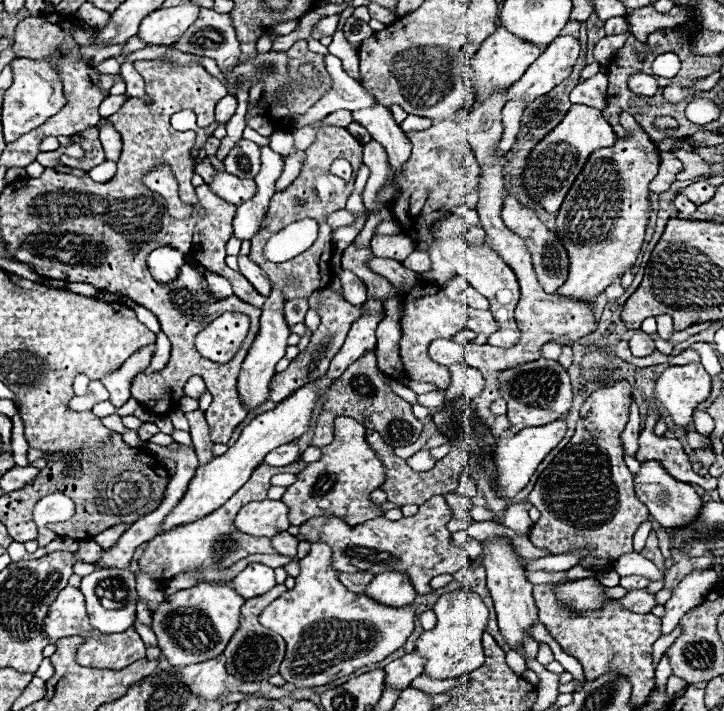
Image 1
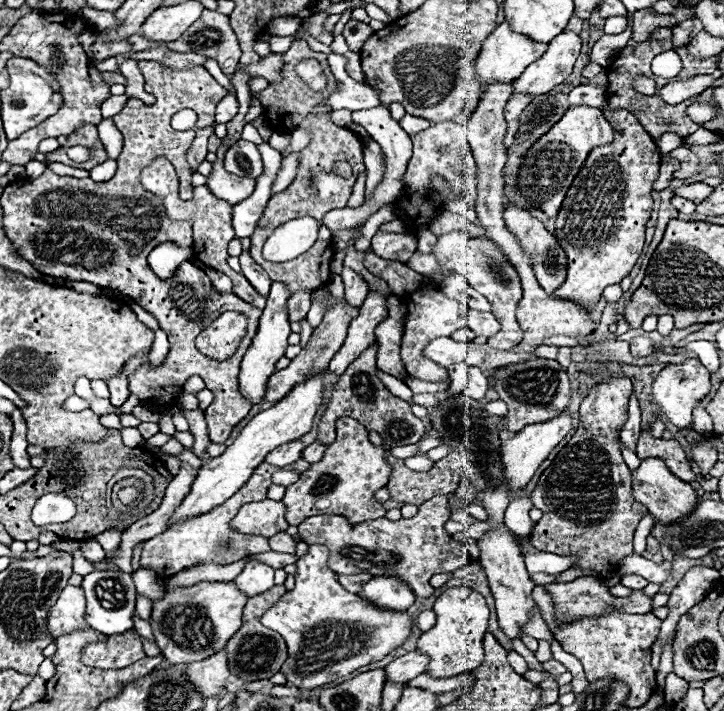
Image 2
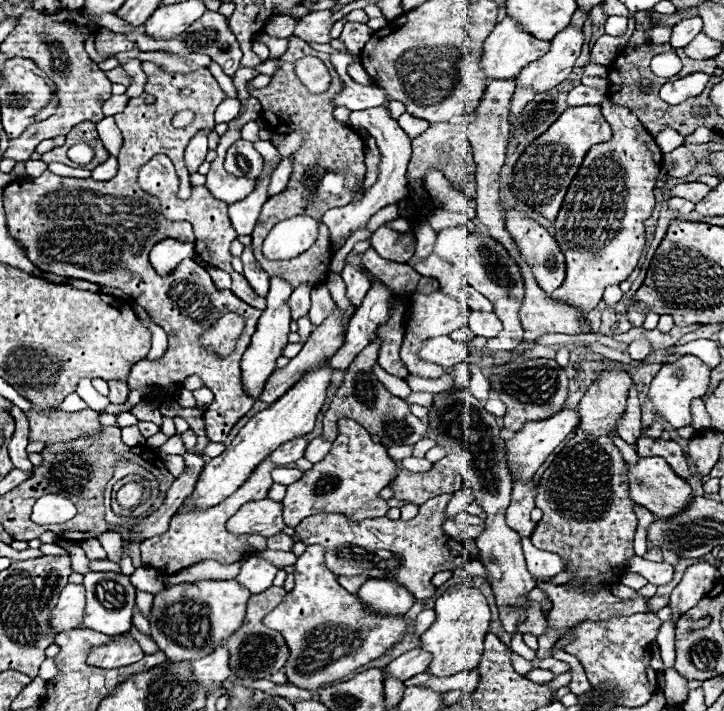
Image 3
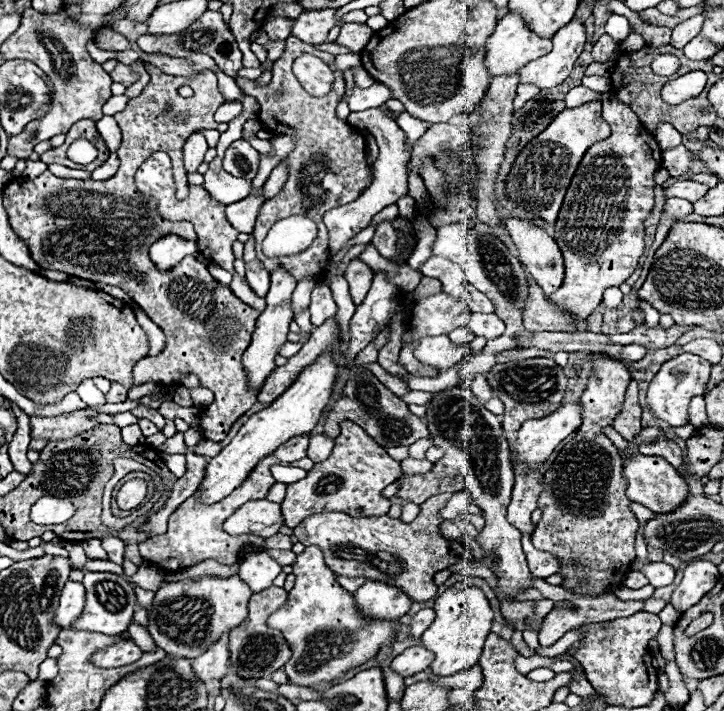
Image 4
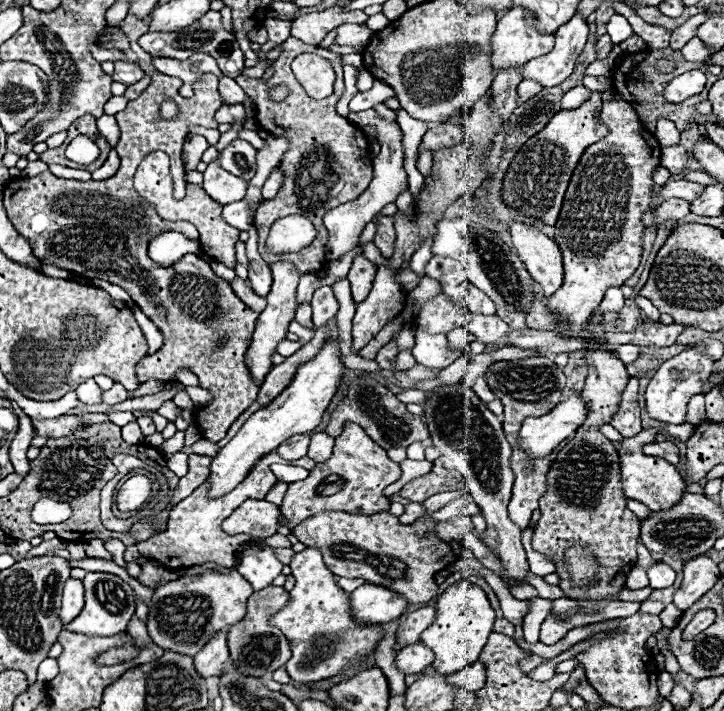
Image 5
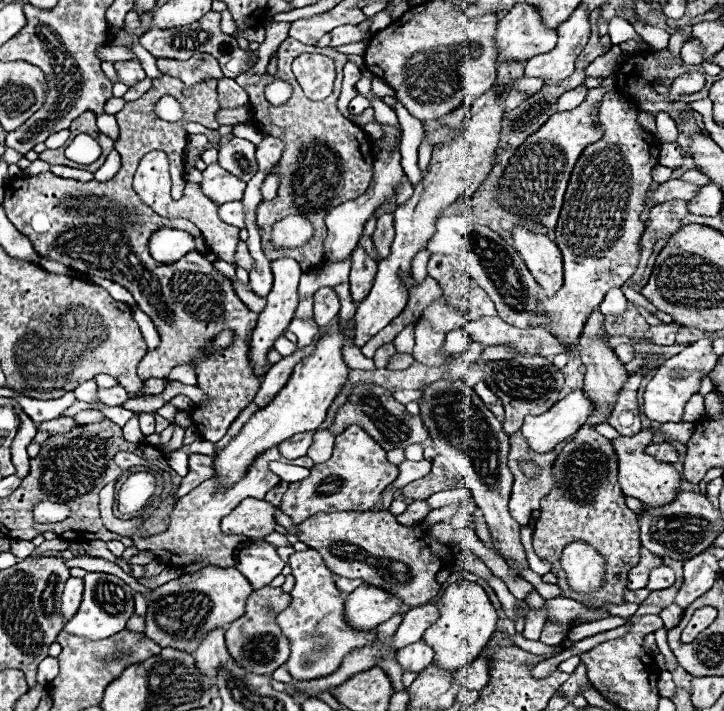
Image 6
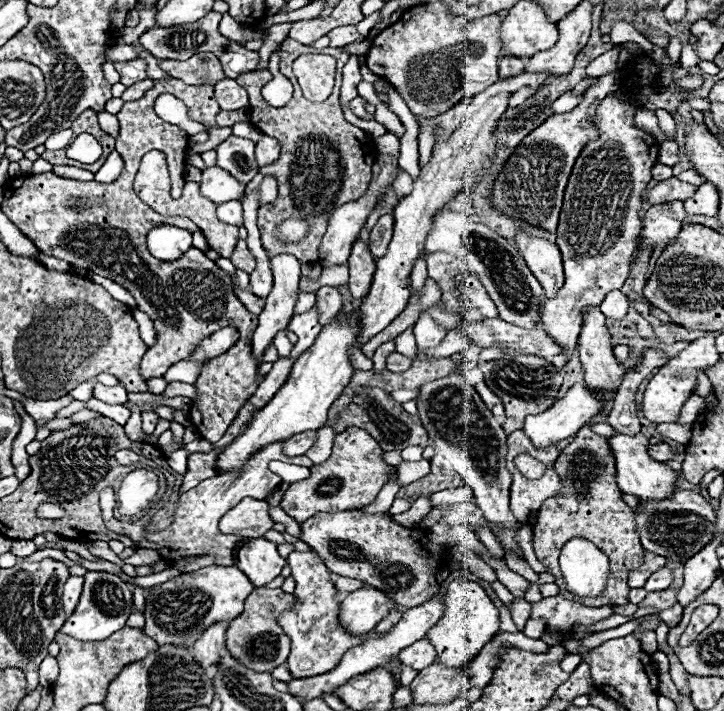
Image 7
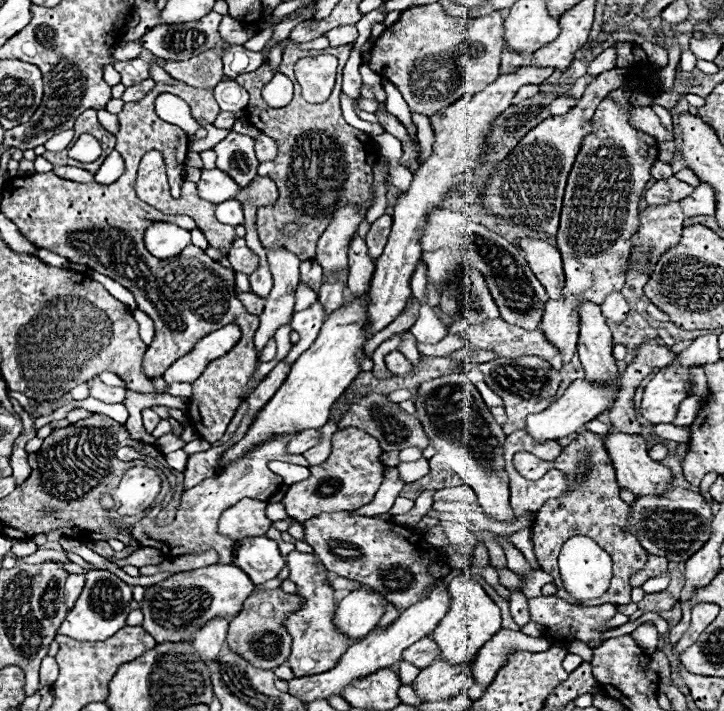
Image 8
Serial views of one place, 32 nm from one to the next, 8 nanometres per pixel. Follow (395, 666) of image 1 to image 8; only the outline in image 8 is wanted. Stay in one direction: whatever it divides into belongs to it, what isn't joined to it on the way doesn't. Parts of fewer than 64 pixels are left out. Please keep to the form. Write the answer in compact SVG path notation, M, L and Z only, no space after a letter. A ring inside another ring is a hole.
M426 636L420 642L414 642L412 646L408 646L408 650L404 650L402 654L402 660L422 670L422 668L428 668L432 662L436 662L438 656L440 656L438 646L434 644L432 638Z

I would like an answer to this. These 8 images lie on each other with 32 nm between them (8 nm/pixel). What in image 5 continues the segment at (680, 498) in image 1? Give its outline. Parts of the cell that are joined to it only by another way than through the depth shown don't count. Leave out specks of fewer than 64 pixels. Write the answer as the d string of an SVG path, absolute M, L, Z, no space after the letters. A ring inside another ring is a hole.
M646 428L634 438L624 438L622 446L618 446L618 454L620 454L620 466L622 466L624 494L630 500L638 500L646 504L650 510L664 510L668 506L674 506L684 496L686 484L680 472L676 470L676 466L672 466L670 462L664 462L662 458L642 454L642 446L648 442L654 442L656 434L658 434L656 428Z

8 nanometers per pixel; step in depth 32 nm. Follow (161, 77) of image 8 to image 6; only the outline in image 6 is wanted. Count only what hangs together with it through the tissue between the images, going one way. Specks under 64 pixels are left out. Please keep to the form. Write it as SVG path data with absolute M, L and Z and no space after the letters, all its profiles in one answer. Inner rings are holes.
M137 40L133 42L132 50L135 53L136 58L140 60L147 77L154 79L162 75L156 66L156 58L152 56L152 54L150 54L147 50L142 48Z

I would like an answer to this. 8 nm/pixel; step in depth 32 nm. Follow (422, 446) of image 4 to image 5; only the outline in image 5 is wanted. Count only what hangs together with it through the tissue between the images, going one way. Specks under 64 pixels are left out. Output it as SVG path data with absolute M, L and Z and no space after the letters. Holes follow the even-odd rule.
M430 440L416 442L416 444L408 446L406 450L407 458L412 458L412 460L424 460L424 450L426 450L428 446L432 446L432 442L430 442Z

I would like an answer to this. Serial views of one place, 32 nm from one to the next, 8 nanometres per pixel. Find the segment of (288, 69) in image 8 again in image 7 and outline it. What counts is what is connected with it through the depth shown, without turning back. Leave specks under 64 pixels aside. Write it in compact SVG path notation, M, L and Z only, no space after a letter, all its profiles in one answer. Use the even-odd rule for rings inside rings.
M286 38L282 42L280 72L294 84L294 96L282 108L274 108L262 98L262 88L272 80L272 74L268 74L268 70L248 72L248 74L240 74L236 78L236 82L242 88L246 88L248 96L250 96L250 106L248 106L250 122L256 128L260 128L264 134L280 140L280 144L282 144L280 158L274 164L260 168L262 174L274 176L278 180L278 198L270 204L262 204L258 208L258 228L260 228L260 236L262 236L262 246L264 246L264 250L268 250L268 256L292 254L298 258L300 264L318 262L318 246L320 246L320 238L324 236L326 218L330 216L330 210L334 210L336 206L340 206L344 202L358 200L360 196L366 194L370 180L372 180L372 164L374 164L372 138L364 130L346 122L346 118L338 106L342 68L348 62L350 54L342 52L340 48L330 48L330 46L322 50L324 54L330 54L336 58L334 92L324 102L308 102L302 96L300 86L296 86L294 74L292 74L292 62L300 54L308 54L308 50L312 50L312 46L304 46L292 38ZM290 216L304 218L310 224L312 232L306 238L306 242L300 242L300 244L278 244L276 242L276 238L274 238L276 226Z

